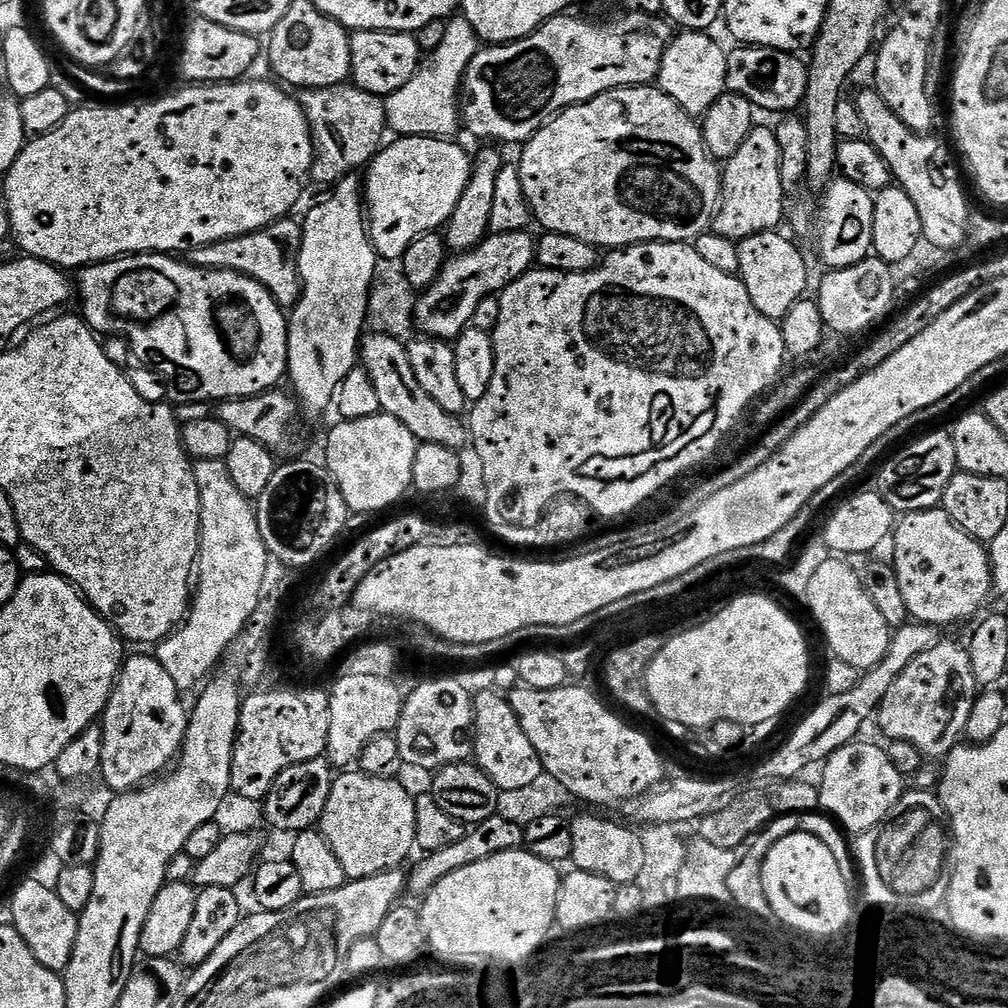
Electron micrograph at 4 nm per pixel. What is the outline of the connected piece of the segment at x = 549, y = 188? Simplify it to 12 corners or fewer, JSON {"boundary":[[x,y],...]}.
{"boundary":[[656,86],[570,106],[518,167],[544,232],[695,241],[701,125]]}

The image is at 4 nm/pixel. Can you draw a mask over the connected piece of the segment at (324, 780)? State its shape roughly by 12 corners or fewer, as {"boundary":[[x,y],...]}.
{"boundary":[[327,755],[274,778],[267,827],[315,829],[336,778]]}

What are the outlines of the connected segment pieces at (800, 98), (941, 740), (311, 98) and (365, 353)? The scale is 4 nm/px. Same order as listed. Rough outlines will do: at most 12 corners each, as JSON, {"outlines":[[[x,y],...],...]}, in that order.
{"outlines":[[[728,52],[727,91],[756,110],[792,114],[808,93],[799,55]],[[963,643],[918,654],[878,709],[924,758],[961,743],[978,695]],[[345,82],[301,91],[316,160],[334,186],[385,143],[381,97]],[[373,331],[362,366],[383,415],[460,450],[470,428],[422,390],[403,340]]]}

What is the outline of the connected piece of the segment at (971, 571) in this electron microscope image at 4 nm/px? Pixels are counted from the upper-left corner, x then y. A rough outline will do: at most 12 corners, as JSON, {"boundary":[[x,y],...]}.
{"boundary":[[943,507],[899,517],[890,563],[913,621],[968,620],[987,547]]}

